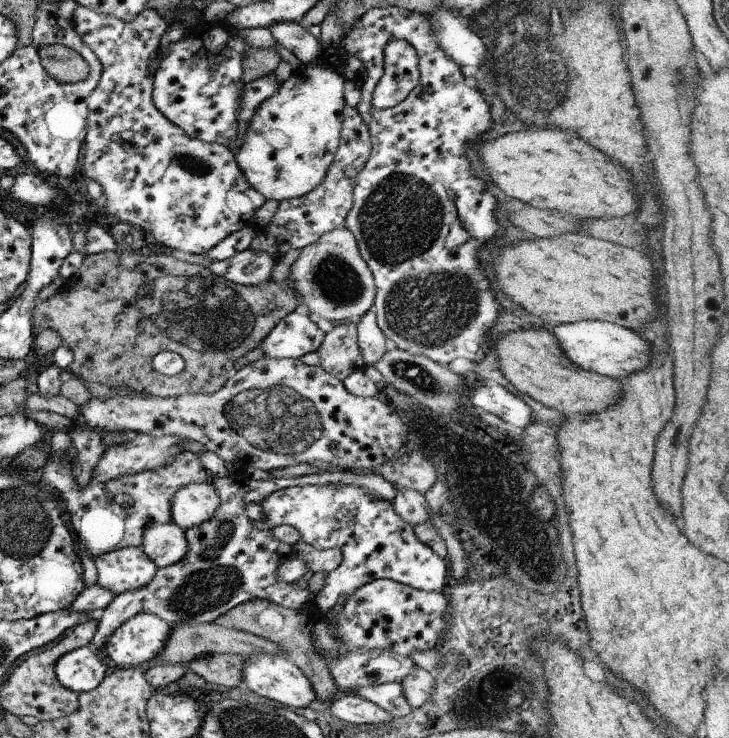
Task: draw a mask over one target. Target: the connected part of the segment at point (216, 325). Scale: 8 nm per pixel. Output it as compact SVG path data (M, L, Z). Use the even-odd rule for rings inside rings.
M108 250L99 254L86 256L77 276L67 282L65 281L63 287L54 296L40 301L35 308L35 312L32 312L32 325L35 324L38 332L41 332L44 328L54 328L60 334L61 340L70 348L73 355L72 364L68 366L68 370L84 382L104 384L110 387L110 389L124 386L124 388L141 391L145 394L148 393L158 398L172 398L182 394L195 393L213 394L226 384L228 378L234 376L234 362L238 358L259 347L260 342L266 338L268 332L271 332L276 324L280 323L280 320L299 310L298 295L285 282L272 282L269 280L258 285L240 285L225 280L222 276L217 276L202 265L189 264L188 262L178 261L166 254L154 254L152 252L148 253L148 258L136 270L128 270L128 268L120 267L120 253L120 251L114 252ZM164 350L176 352L184 358L185 368L181 375L159 375L154 370L154 356Z

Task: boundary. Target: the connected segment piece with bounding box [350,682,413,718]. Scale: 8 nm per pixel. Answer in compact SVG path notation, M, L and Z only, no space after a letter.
M398 682L362 686L358 690L352 690L350 694L376 704L378 708L382 708L384 712L388 712L388 714L392 714L392 716L397 718L407 716L413 710L408 704L408 700L404 698L404 692L401 692L400 683Z

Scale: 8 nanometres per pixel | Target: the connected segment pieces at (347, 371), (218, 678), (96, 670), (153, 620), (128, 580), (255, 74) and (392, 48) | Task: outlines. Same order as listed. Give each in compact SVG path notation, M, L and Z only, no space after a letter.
M354 322L338 324L332 332L325 334L316 352L320 367L342 382L366 367L362 348L358 346L358 326Z
M207 653L190 662L190 671L209 683L242 688L244 658L244 655Z
M90 647L76 648L64 654L54 666L60 684L78 694L100 687L106 670L97 652Z
M136 614L108 636L104 650L118 666L140 666L164 650L170 630L171 626L154 614Z
M140 547L120 548L94 559L98 569L97 585L116 595L146 586L158 570Z
M252 47L249 49L248 55L242 60L242 76L240 76L240 82L244 82L244 85L262 76L270 76L278 68L281 61L281 57L274 49Z
M392 40L384 48L383 74L373 91L372 106L388 109L402 102L419 83L419 56L407 40Z

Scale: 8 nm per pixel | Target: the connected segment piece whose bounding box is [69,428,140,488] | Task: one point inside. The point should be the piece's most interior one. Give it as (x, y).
(90, 445)

